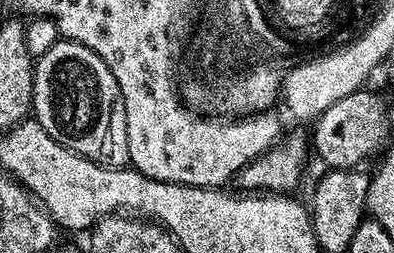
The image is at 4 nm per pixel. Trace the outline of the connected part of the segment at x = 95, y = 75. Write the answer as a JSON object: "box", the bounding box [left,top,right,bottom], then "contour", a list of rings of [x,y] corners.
{"box":[33,40,129,168],"contour":[[[60,40],[42,58],[37,59],[34,68],[34,101],[33,117],[42,125],[44,132],[52,136],[64,148],[84,156],[101,166],[122,168],[129,163],[128,132],[126,131],[126,113],[124,100],[120,92],[120,84],[116,84],[116,76],[108,72],[108,64],[96,56],[84,44],[76,44],[69,40]]]}

